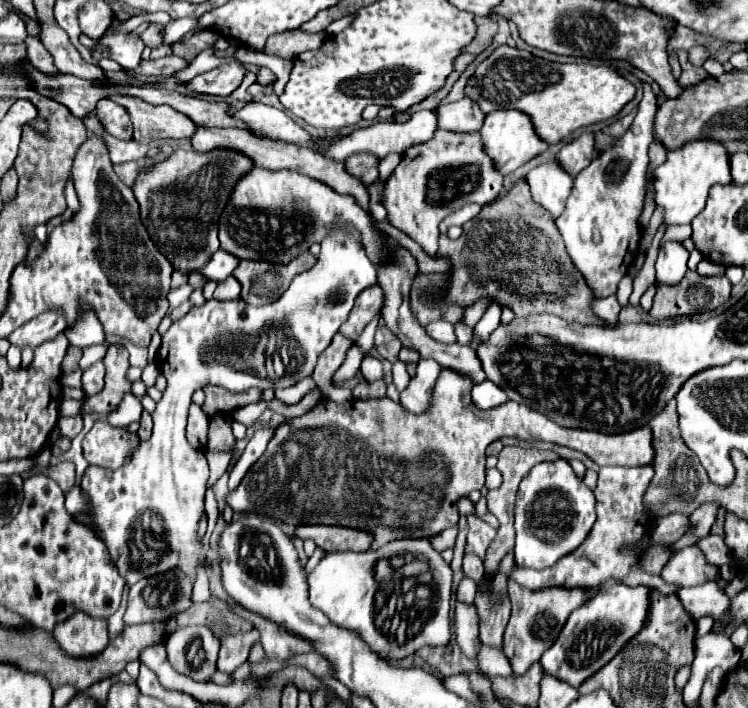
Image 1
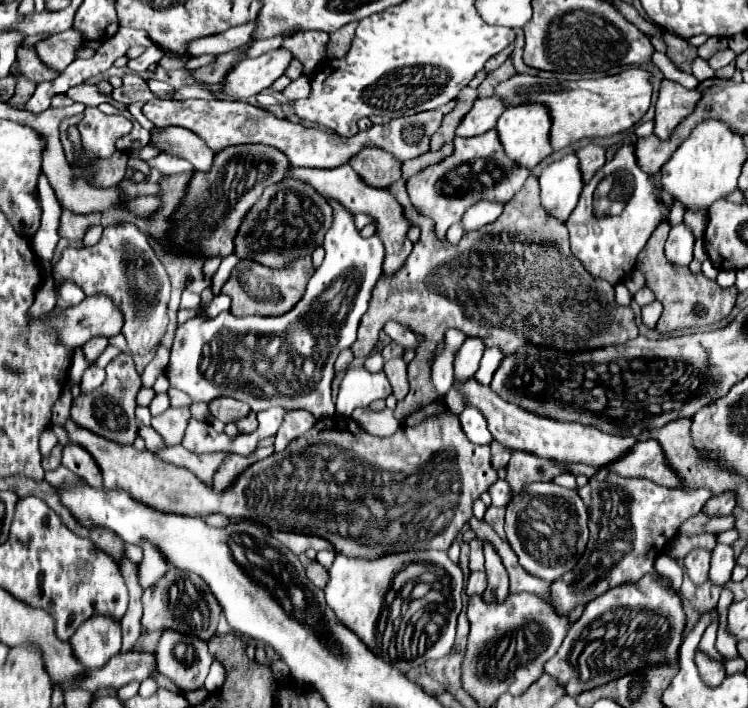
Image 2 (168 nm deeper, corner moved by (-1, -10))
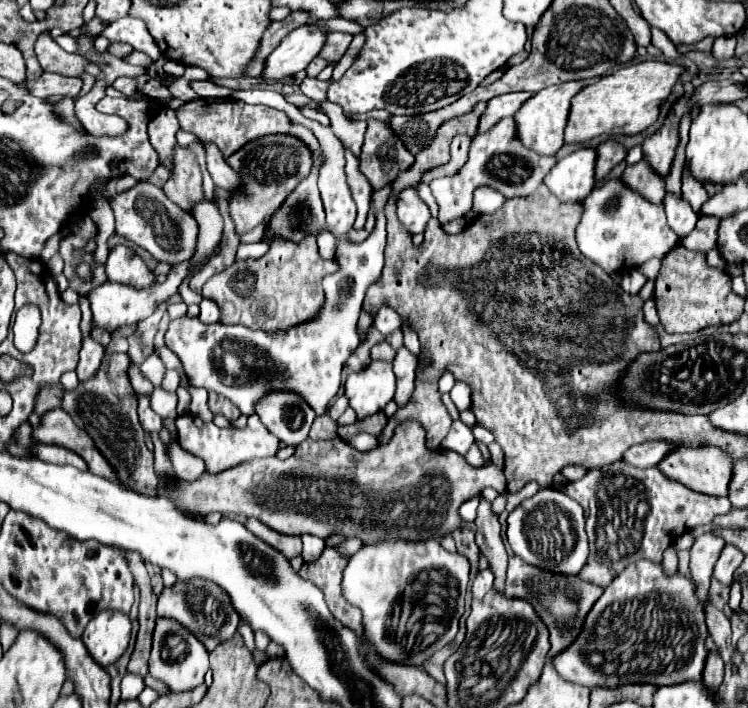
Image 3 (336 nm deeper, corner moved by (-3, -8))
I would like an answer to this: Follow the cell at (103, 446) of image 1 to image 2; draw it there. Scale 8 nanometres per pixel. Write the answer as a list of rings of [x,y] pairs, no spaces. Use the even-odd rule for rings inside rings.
[[[77,444],[63,446],[61,464],[65,468],[69,468],[71,472],[75,472],[79,478],[83,478],[89,486],[101,486],[103,484],[99,466],[91,458],[91,454],[87,450],[83,450],[81,446],[77,446]]]

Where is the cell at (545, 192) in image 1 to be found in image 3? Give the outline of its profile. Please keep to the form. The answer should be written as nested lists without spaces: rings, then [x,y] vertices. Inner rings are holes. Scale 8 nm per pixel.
[[[579,148],[559,160],[551,172],[545,176],[547,188],[561,202],[581,202],[595,186],[593,166],[595,166],[595,150]]]

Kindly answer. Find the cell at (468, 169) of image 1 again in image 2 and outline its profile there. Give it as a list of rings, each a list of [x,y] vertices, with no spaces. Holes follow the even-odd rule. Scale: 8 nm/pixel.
[[[489,130],[485,132],[483,136],[473,136],[473,138],[455,138],[455,152],[445,158],[443,162],[435,164],[435,166],[429,166],[427,170],[423,170],[421,174],[413,176],[407,180],[407,192],[409,192],[409,198],[413,202],[415,208],[421,210],[421,214],[429,216],[435,220],[435,230],[437,230],[437,236],[439,238],[445,238],[449,226],[453,226],[455,222],[461,220],[463,212],[473,206],[475,202],[479,200],[493,200],[493,202],[509,202],[525,184],[525,180],[531,176],[531,170],[529,168],[523,168],[523,166],[515,166],[515,162],[511,162],[511,158],[507,158],[501,142],[499,142],[499,136],[497,136],[497,130]]]

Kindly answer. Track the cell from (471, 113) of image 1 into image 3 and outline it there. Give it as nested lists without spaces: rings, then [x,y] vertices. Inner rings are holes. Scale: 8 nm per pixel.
[[[515,92],[515,94],[501,94],[501,96],[495,96],[487,102],[487,108],[479,120],[479,128],[477,132],[487,132],[489,128],[493,128],[501,118],[507,118],[507,116],[513,116],[513,112],[517,112],[517,108],[527,100],[531,98],[533,92]]]

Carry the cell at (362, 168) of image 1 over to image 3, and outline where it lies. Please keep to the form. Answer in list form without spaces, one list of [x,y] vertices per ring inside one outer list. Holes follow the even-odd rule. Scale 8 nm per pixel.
[[[369,120],[365,142],[359,156],[359,168],[369,184],[379,190],[393,182],[401,172],[409,170],[415,162],[413,154],[397,140],[387,122]]]

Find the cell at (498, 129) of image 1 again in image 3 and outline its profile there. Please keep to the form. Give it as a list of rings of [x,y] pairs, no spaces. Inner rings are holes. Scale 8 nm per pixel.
[[[563,82],[549,88],[543,88],[541,92],[533,94],[521,108],[515,112],[515,134],[521,140],[521,144],[541,156],[553,156],[563,146],[563,130],[567,124],[567,114],[571,106],[571,96],[577,94],[577,90],[583,88],[583,82]]]

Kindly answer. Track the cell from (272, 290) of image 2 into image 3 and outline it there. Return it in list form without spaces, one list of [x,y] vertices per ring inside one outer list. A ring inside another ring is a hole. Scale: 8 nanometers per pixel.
[[[315,236],[299,244],[275,240],[265,256],[235,262],[209,278],[203,286],[203,298],[211,298],[219,304],[221,322],[225,324],[243,324],[261,330],[289,328],[289,324],[309,320],[309,316],[317,312],[321,306],[321,276],[333,272],[333,268],[337,268],[335,260],[323,260],[319,256]],[[273,252],[289,252],[289,258]]]

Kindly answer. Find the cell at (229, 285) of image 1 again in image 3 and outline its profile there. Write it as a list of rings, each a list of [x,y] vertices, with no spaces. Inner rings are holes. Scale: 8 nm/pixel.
[[[203,298],[199,306],[201,306],[201,314],[199,314],[199,318],[201,318],[205,324],[213,324],[213,322],[219,320],[219,306],[217,306],[213,300]]]

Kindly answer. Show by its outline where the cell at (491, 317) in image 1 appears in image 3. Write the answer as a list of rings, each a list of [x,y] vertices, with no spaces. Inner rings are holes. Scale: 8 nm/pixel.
[[[455,382],[453,390],[451,390],[451,400],[459,408],[459,412],[467,410],[471,406],[471,388],[467,388],[465,382]]]

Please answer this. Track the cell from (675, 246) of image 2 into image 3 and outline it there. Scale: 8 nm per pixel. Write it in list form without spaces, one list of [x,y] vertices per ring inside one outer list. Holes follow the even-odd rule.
[[[667,194],[665,196],[665,212],[667,212],[667,222],[669,226],[673,228],[673,232],[679,236],[679,238],[685,238],[697,224],[697,214],[689,208],[689,204],[685,204],[683,198],[677,198],[677,196],[671,196]]]

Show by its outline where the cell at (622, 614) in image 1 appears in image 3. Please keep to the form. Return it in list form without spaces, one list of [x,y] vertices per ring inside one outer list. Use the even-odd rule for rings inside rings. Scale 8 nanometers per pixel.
[[[639,560],[615,576],[589,610],[579,636],[555,654],[551,664],[561,678],[587,688],[631,682],[669,686],[701,678],[705,636],[705,614],[695,598],[693,580],[681,574],[665,576],[659,564]]]

